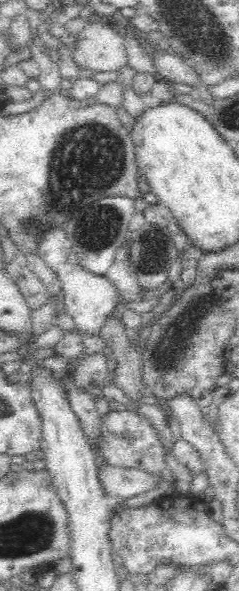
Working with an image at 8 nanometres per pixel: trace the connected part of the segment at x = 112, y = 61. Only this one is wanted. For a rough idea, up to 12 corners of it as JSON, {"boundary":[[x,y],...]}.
{"boundary":[[102,17],[85,21],[71,56],[78,69],[128,63],[122,35]]}

